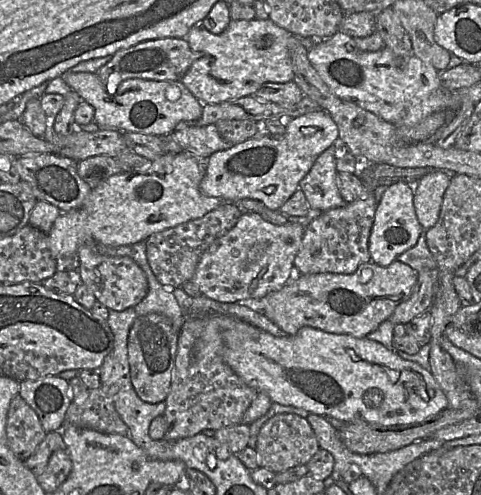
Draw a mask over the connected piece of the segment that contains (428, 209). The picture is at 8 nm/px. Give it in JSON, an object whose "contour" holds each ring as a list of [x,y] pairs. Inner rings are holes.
{"contour":[[[435,170],[423,176],[414,186],[414,208],[422,228],[428,230],[438,221],[450,174]]]}

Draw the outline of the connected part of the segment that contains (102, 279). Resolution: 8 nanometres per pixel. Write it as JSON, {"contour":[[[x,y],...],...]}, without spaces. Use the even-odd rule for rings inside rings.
{"contour":[[[95,242],[78,249],[79,273],[82,282],[96,300],[109,310],[123,311],[140,303],[148,293],[148,281],[140,266],[130,257],[107,256],[94,248]]]}

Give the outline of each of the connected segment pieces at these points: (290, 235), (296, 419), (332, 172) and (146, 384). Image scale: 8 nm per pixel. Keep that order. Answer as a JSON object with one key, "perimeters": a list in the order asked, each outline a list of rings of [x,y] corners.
{"perimeters":[[[[243,212],[237,224],[204,252],[191,281],[203,296],[222,303],[262,298],[290,281],[304,231],[299,223],[275,225],[258,213]]],[[[278,413],[268,419],[260,428],[255,445],[259,466],[275,473],[306,465],[319,449],[316,435],[307,419],[294,413]]],[[[336,143],[321,153],[299,183],[311,211],[325,212],[347,204],[337,186],[336,153],[342,146]]],[[[184,312],[181,318],[150,313],[137,316],[130,328],[127,349],[131,383],[139,398],[146,403],[163,402],[170,391],[177,344],[185,317]]]]}

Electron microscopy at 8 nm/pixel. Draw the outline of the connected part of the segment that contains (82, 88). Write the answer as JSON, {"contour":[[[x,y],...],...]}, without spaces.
{"contour":[[[67,71],[61,77],[83,101],[93,106],[94,122],[100,129],[165,136],[174,132],[180,123],[199,119],[203,112],[204,104],[180,80],[127,79],[114,94],[109,94],[96,73]]]}

